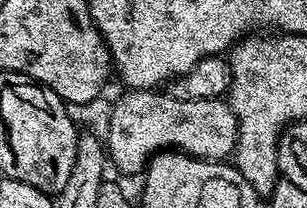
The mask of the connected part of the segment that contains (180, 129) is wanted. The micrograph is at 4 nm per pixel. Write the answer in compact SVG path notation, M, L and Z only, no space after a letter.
M133 89L124 92L124 97L111 109L111 118L107 121L105 149L112 166L116 165L123 173L144 172L148 161L157 153L178 151L188 153L205 161L227 161L235 152L239 120L233 115L226 100L210 97L209 99L177 99L170 92L154 89Z

